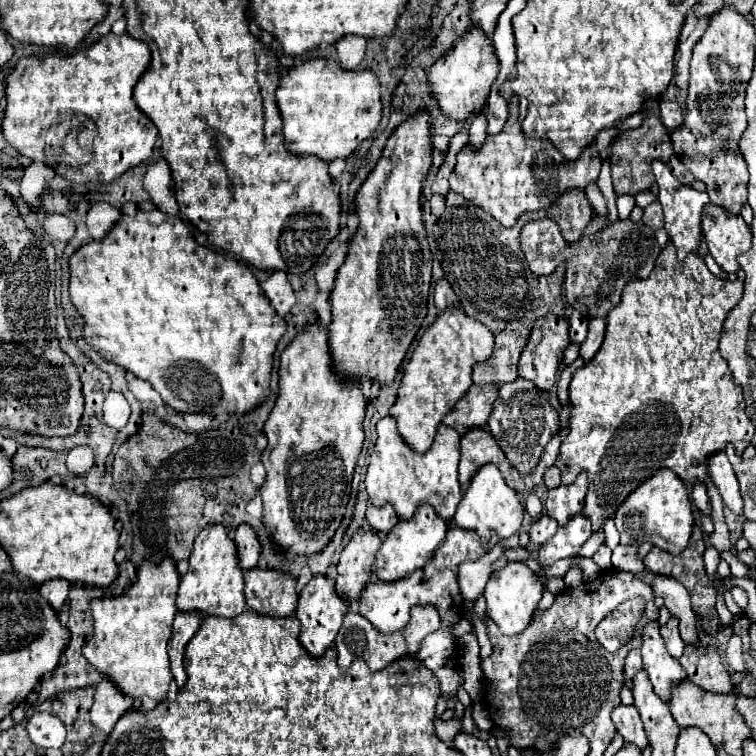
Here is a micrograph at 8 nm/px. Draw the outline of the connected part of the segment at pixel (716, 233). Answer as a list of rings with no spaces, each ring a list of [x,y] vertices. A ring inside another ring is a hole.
[[[706,204],[702,212],[702,232],[716,264],[724,272],[736,272],[736,256],[752,246],[752,232],[744,218],[730,216],[716,204]]]

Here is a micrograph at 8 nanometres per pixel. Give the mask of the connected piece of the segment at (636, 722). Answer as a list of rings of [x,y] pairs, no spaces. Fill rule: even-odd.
[[[620,704],[618,708],[614,708],[612,712],[612,722],[616,726],[616,730],[624,736],[626,742],[636,744],[638,748],[644,748],[648,744],[646,740],[646,732],[642,728],[642,720],[638,716],[638,710],[632,706],[624,706]]]

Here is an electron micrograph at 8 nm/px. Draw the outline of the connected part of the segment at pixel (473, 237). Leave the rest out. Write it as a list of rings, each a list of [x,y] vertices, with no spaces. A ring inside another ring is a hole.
[[[570,188],[564,192],[560,200],[554,200],[552,208],[542,208],[542,212],[526,212],[522,214],[512,228],[504,228],[494,220],[486,210],[470,204],[464,196],[456,192],[448,192],[446,210],[436,228],[436,244],[438,256],[444,268],[444,276],[460,298],[460,304],[466,314],[480,320],[494,334],[494,352],[492,358],[484,364],[476,364],[472,372],[472,380],[478,382],[512,382],[518,378],[518,358],[526,346],[526,338],[536,318],[546,316],[546,312],[564,316],[562,302],[562,280],[564,266],[558,266],[550,276],[534,276],[524,260],[524,254],[518,244],[518,234],[522,226],[530,220],[552,218],[566,242],[576,242],[586,224],[592,218],[592,208],[584,196],[584,190]]]

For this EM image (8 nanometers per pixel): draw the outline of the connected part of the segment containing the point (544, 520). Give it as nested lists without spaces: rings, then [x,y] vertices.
[[[542,514],[530,528],[530,540],[536,546],[542,546],[556,534],[556,530],[558,530],[558,522],[554,518],[550,518],[548,514]]]

